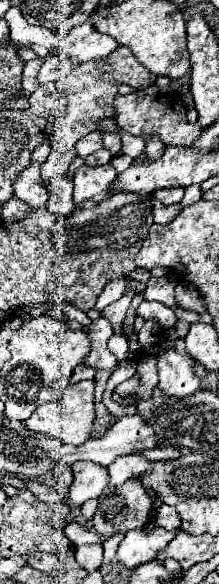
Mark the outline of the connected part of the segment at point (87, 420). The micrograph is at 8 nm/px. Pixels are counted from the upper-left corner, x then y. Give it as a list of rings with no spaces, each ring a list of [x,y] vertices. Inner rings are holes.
[[[81,381],[65,389],[61,401],[49,401],[35,409],[35,413],[25,421],[27,429],[43,435],[51,435],[61,439],[63,443],[81,445],[91,437],[91,427],[95,421],[95,403],[93,403],[93,389],[95,381]]]

